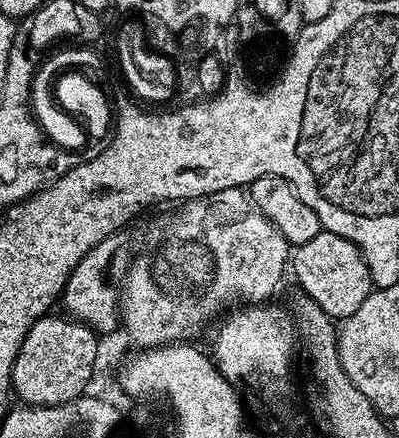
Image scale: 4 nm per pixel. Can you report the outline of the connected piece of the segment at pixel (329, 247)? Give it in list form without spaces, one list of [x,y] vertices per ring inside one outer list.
[[[320,231],[309,239],[309,243],[298,246],[290,254],[289,269],[295,272],[295,281],[300,285],[302,296],[313,299],[325,315],[333,319],[345,319],[365,303],[365,299],[373,288],[369,267],[365,263],[363,253],[349,239],[341,239],[341,235],[333,235]]]

